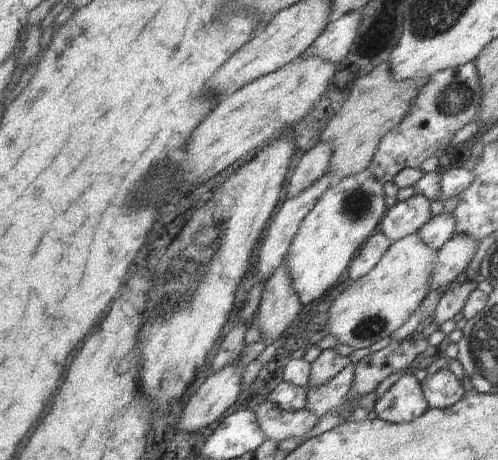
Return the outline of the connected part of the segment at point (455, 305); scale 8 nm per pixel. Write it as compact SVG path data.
M481 276L474 280L467 279L461 284L455 283L454 286L449 288L435 309L434 322L437 325L445 324L447 320L455 318L459 312L462 312L471 294L477 290L477 284L480 280Z

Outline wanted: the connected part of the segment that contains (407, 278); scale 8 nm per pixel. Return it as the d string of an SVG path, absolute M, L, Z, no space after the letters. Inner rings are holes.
M418 233L401 238L391 245L369 274L342 290L326 314L324 327L339 343L347 344L354 350L369 348L375 342L391 337L403 324L407 324L430 295L431 276L438 256L439 250L429 248Z

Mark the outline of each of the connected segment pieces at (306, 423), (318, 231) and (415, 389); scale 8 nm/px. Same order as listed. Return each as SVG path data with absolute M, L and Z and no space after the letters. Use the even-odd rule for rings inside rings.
M269 400L258 403L254 412L265 436L273 442L308 436L320 420L319 416L307 407L298 411L287 411Z
M370 168L334 183L319 198L303 220L284 261L293 280L293 290L305 308L309 302L323 298L341 280L341 274L351 266L362 245L379 230L387 211L383 182Z
M413 371L404 373L399 380L384 393L384 395L376 403L376 414L378 418L389 421L390 423L406 423L413 422L421 418L430 409L427 402L422 382L415 378Z

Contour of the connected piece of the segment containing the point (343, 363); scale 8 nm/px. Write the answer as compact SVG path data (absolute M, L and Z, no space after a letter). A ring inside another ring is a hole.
M334 348L323 350L312 362L310 386L323 386L325 382L331 382L349 364L357 364L364 357L355 352L353 356L346 357Z

